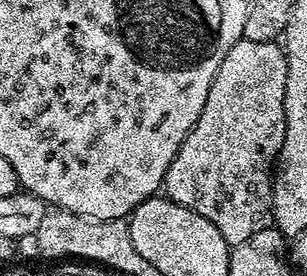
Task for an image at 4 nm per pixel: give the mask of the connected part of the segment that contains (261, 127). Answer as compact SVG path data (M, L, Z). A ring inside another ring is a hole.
M241 39L226 51L226 59L222 59L222 67L218 67L218 75L214 75L214 83L210 83L210 95L206 95L206 103L202 107L202 115L198 115L198 123L194 123L192 130L186 135L182 147L178 147L178 155L170 163L170 167L164 176L163 192L174 203L182 207L190 207L202 219L210 219L214 227L222 234L222 239L231 247L238 243L246 243L246 239L258 235L258 231L269 228L272 220L272 182L274 180L274 166L277 164L280 148L286 139L286 111L284 100L286 99L286 55L283 48L276 41L245 41Z

